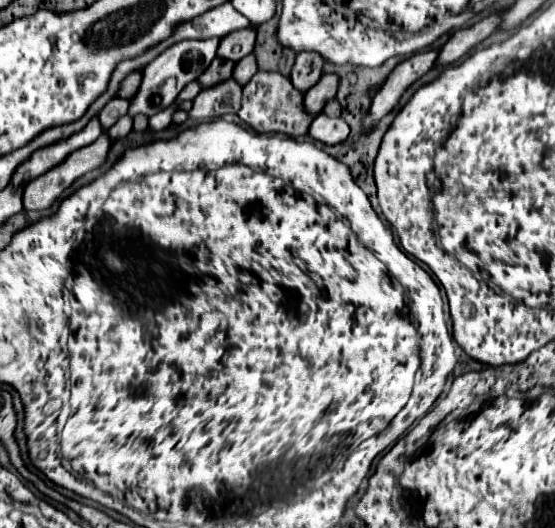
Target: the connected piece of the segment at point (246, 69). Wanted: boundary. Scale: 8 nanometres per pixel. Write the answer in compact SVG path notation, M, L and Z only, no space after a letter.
M251 53L251 55L243 57L243 59L235 65L233 77L235 77L241 85L245 85L245 83L249 83L249 79L251 79L255 73L257 73L257 59L255 59L255 55Z

